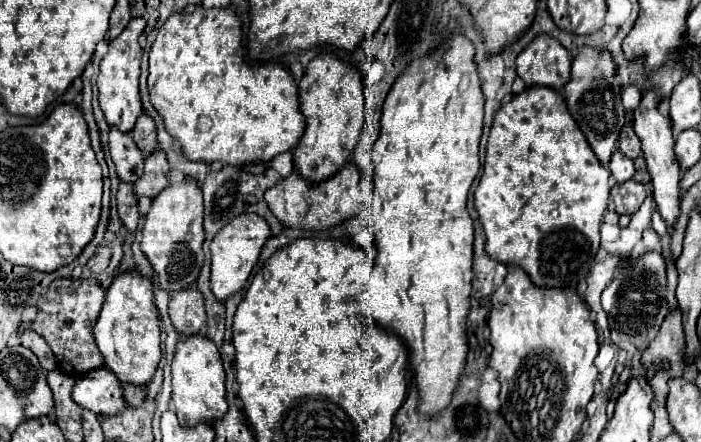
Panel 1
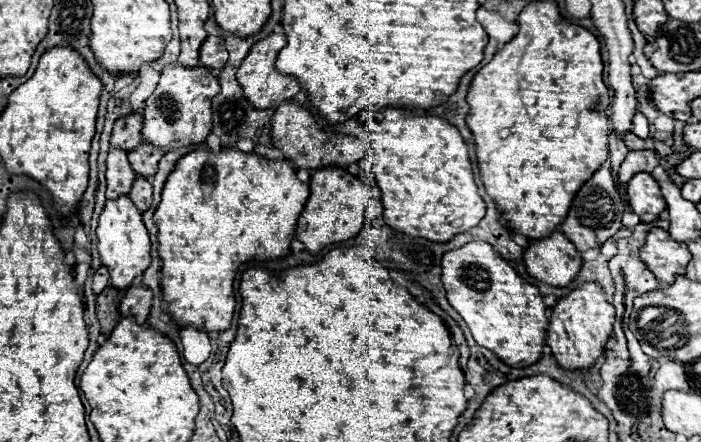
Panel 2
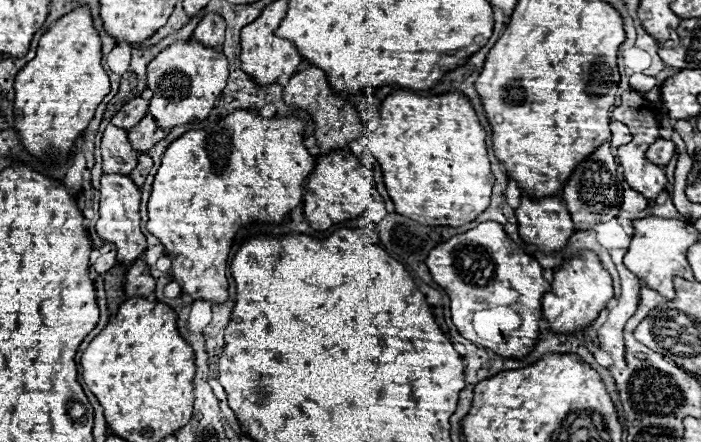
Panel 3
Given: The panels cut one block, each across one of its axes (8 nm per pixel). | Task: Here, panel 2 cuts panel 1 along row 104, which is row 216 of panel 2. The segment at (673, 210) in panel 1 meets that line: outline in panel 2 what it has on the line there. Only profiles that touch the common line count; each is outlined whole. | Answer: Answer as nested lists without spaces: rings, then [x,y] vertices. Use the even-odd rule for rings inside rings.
[[[644,172],[628,182],[628,202],[642,222],[654,222],[660,212],[666,210],[666,200],[660,194],[658,182]]]

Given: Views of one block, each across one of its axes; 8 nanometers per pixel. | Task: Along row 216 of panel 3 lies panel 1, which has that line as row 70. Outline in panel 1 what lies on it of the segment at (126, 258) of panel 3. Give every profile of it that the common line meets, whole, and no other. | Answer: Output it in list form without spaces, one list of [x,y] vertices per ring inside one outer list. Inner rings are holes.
[[[132,18],[130,24],[124,28],[124,32],[110,42],[110,50],[106,58],[100,62],[100,74],[96,80],[98,102],[106,116],[108,126],[118,128],[120,132],[130,132],[136,124],[136,118],[142,114],[142,102],[140,102],[140,92],[138,92],[142,48],[138,44],[138,38],[144,32],[144,26],[146,26],[144,18]]]

